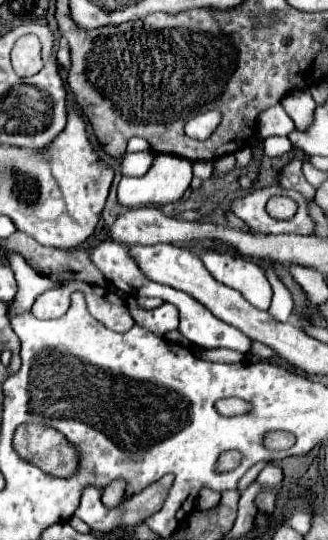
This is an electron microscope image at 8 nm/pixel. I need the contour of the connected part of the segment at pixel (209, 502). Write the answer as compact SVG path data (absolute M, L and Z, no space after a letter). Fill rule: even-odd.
M201 488L197 498L197 508L209 510L209 508L215 508L217 502L219 502L219 492L213 492L211 488Z

